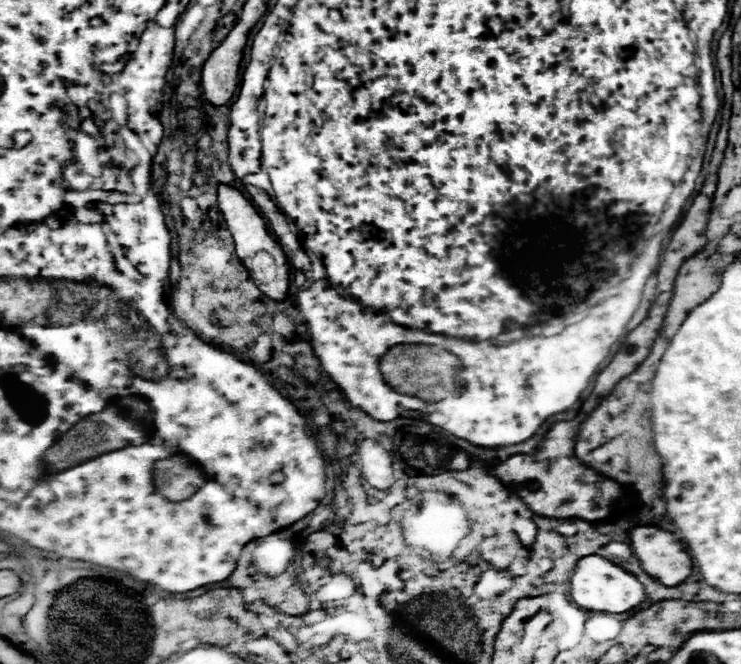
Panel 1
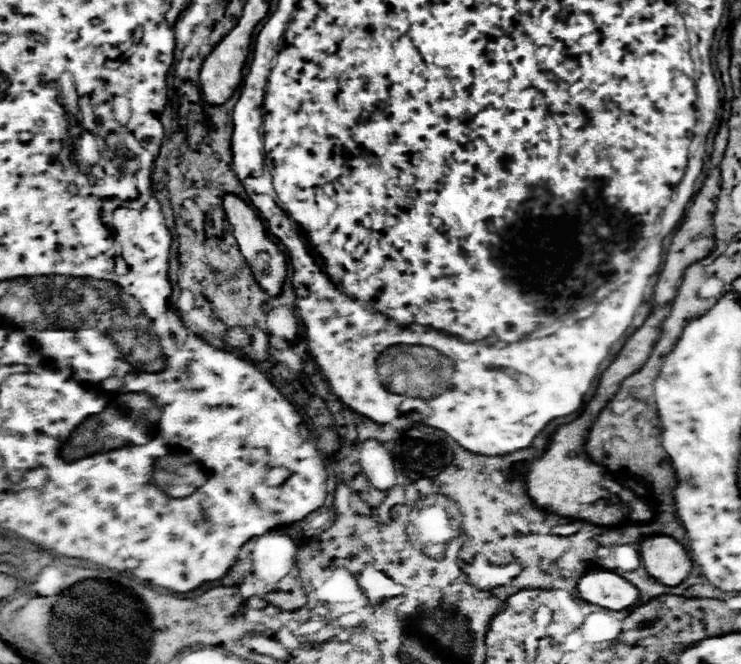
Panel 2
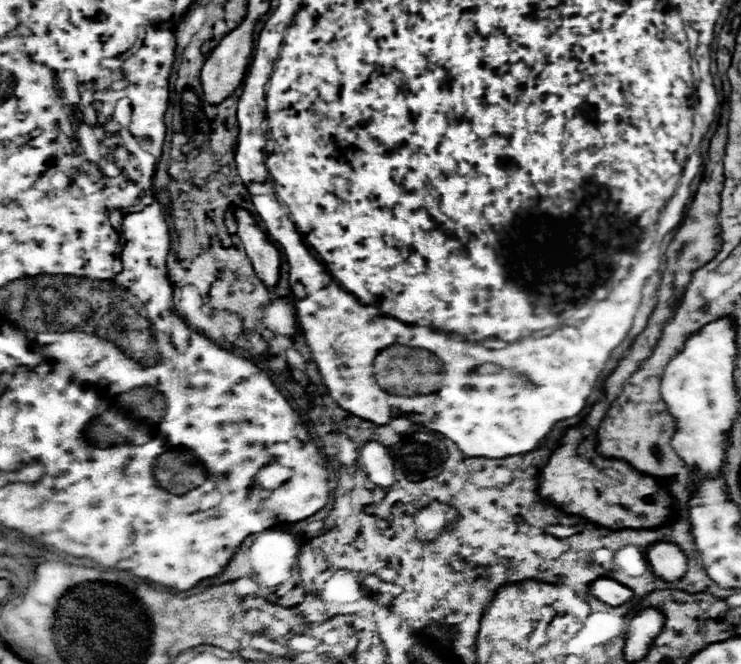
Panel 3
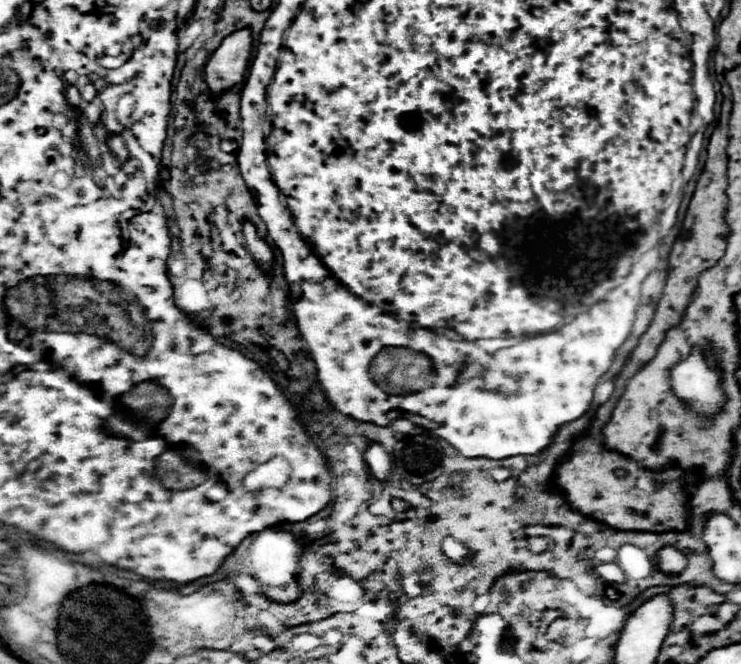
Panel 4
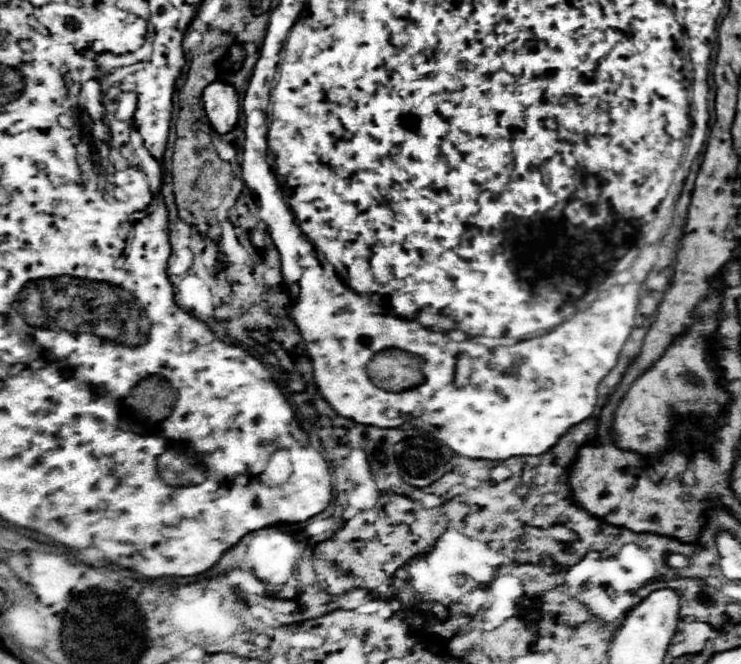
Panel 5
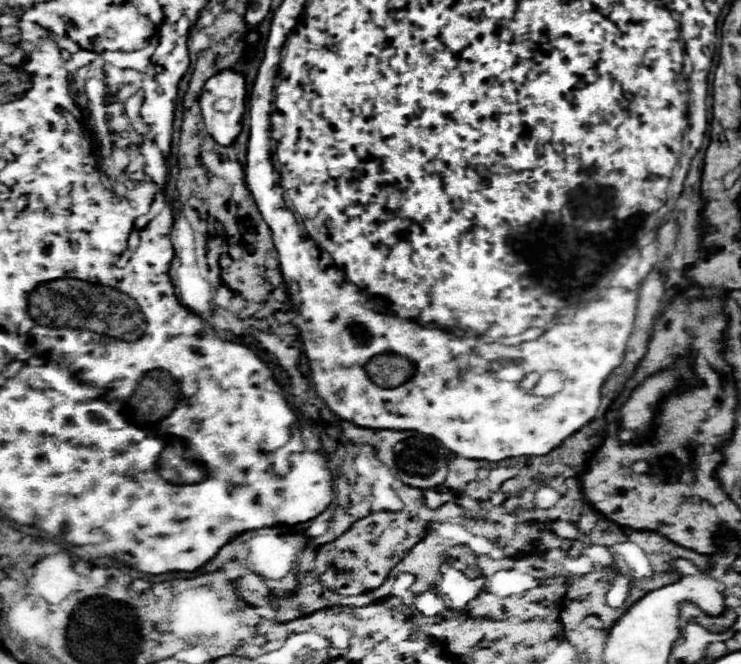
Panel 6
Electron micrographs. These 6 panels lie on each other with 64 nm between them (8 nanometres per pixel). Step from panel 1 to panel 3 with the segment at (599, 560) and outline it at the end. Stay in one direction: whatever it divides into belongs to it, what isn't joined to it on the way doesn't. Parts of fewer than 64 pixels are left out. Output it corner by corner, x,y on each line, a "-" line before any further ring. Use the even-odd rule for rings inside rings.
598,578
598,580
590,586
590,592
592,592
598,600
602,600
602,602
606,602
606,604
610,604
610,606
620,606
620,604
624,604
626,600
632,598
632,590
630,590
630,588
618,584
616,580
610,580
610,578

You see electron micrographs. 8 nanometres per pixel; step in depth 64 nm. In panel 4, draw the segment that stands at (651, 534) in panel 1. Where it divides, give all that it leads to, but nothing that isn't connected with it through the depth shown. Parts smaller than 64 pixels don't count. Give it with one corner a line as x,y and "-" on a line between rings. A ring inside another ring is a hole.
666,546
658,552
658,567
667,574
679,574
687,565
686,554
673,546

